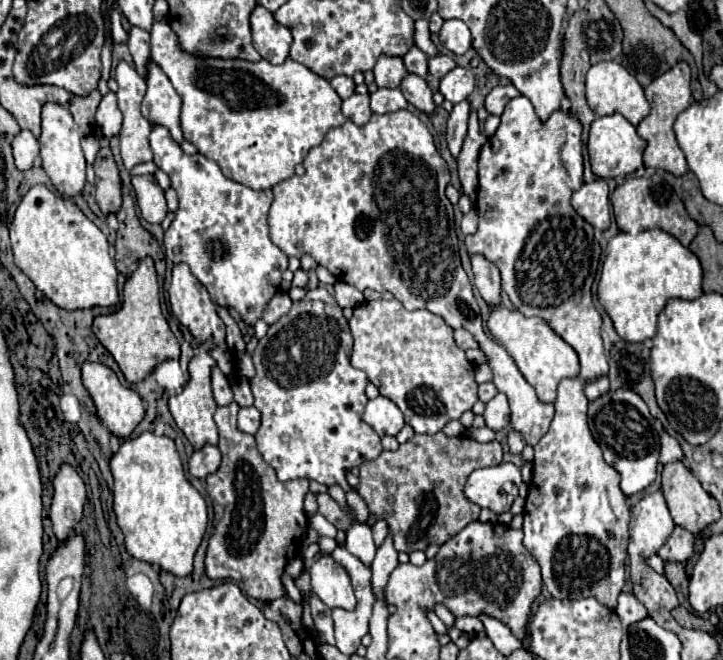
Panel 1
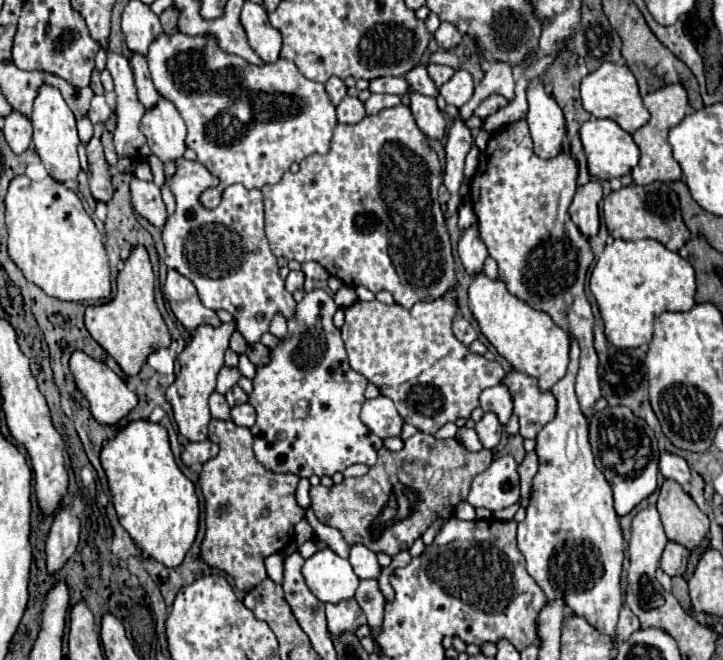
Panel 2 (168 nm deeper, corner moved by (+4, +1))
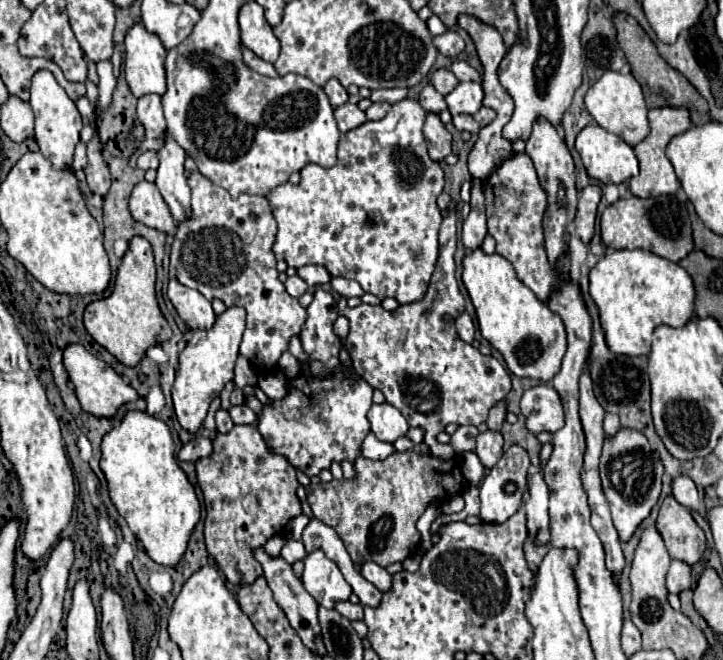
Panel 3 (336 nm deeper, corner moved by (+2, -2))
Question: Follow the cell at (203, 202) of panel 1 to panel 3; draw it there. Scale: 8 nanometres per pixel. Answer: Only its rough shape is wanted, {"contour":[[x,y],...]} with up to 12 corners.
{"contour":[[199,171],[169,275],[247,311],[239,353],[275,369],[307,311],[285,291],[263,195]]}

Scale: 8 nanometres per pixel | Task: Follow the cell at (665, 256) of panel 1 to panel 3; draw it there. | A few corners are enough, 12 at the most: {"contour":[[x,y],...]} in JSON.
{"contour":[[643,249],[589,273],[609,349],[647,355],[693,319],[691,275]]}

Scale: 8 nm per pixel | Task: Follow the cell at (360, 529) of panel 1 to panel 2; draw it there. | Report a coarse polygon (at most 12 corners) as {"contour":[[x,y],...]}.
{"contour":[[351,546],[349,562],[361,580],[377,580],[375,552]]}

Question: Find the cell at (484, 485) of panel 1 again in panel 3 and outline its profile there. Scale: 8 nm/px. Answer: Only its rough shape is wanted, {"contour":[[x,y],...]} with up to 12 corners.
{"contour":[[511,447],[481,481],[481,519],[503,523],[527,489],[529,457]]}

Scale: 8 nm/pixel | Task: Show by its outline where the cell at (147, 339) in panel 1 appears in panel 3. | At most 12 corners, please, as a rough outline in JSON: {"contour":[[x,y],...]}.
{"contour":[[133,237],[85,329],[135,367],[171,339],[147,239]]}

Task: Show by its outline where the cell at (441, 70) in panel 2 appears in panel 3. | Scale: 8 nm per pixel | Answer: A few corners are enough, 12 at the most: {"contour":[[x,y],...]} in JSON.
{"contour":[[437,69],[431,85],[447,95],[457,87],[457,77],[449,69]]}

